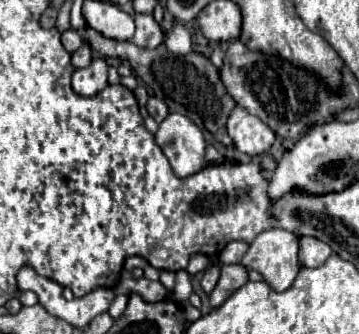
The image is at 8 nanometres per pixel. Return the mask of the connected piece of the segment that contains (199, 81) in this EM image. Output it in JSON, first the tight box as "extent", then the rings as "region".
{"extent":[82,28,236,146],"region":[[[86,28],[82,30],[82,38],[92,46],[92,50],[100,52],[102,56],[110,56],[110,58],[120,58],[120,60],[128,60],[134,74],[142,78],[142,82],[152,88],[154,96],[158,98],[170,98],[178,104],[182,104],[184,108],[188,108],[190,112],[196,112],[202,122],[204,122],[204,128],[216,138],[218,144],[222,146],[232,146],[232,140],[226,132],[226,122],[228,122],[228,116],[232,112],[232,108],[236,106],[236,102],[232,100],[232,96],[226,92],[224,84],[220,82],[220,76],[218,76],[218,70],[214,68],[214,64],[210,62],[210,58],[206,56],[200,56],[200,54],[190,54],[190,56],[174,56],[174,54],[168,54],[166,52],[166,46],[158,46],[154,50],[148,50],[148,48],[138,48],[134,46],[132,42],[118,42],[118,40],[106,40],[102,34],[94,32],[92,28]]]}

